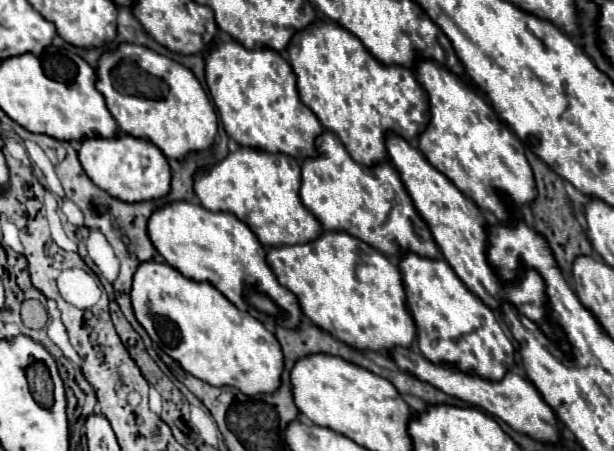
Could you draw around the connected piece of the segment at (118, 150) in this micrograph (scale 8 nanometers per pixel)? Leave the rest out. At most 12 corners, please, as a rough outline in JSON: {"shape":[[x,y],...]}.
{"shape":[[86,138],[88,178],[122,202],[164,198],[166,156],[148,140]]}

